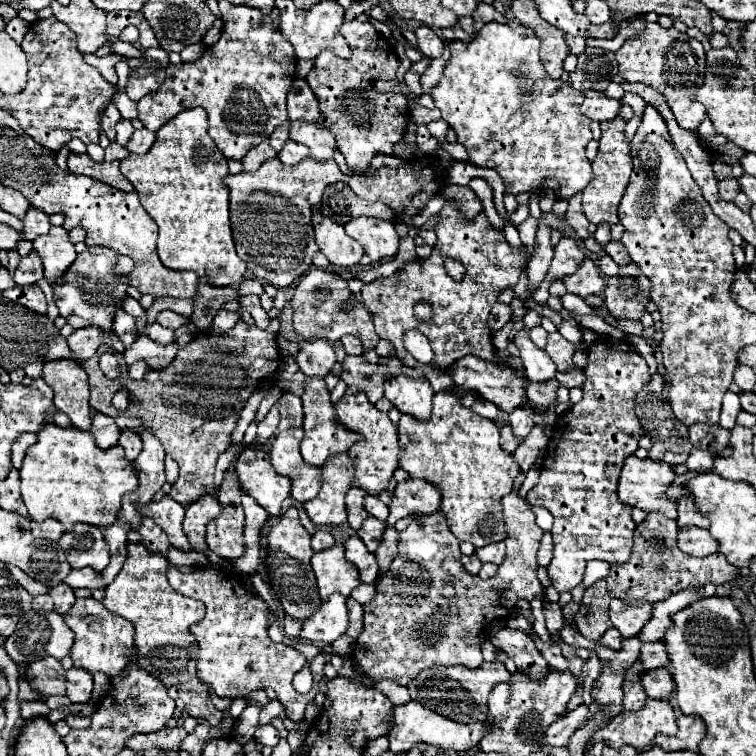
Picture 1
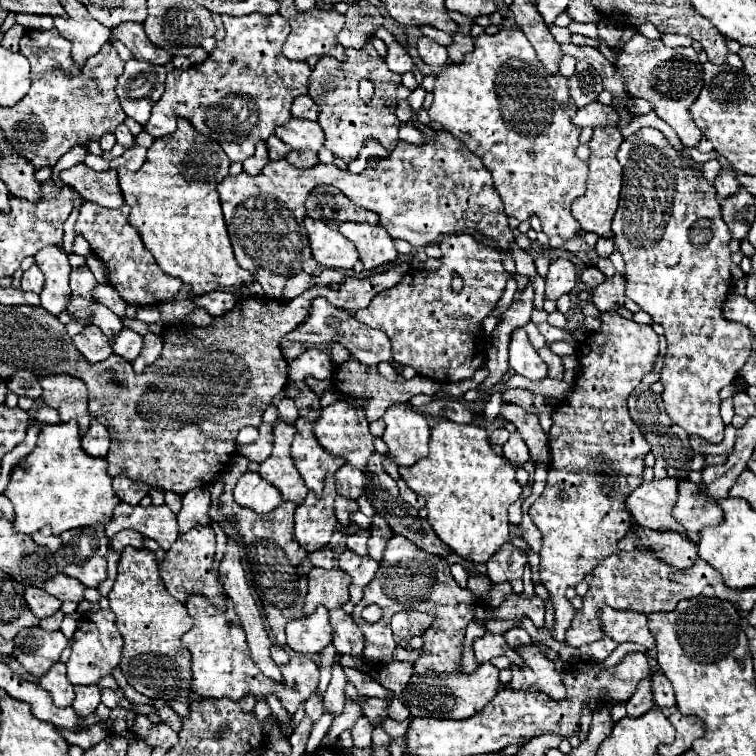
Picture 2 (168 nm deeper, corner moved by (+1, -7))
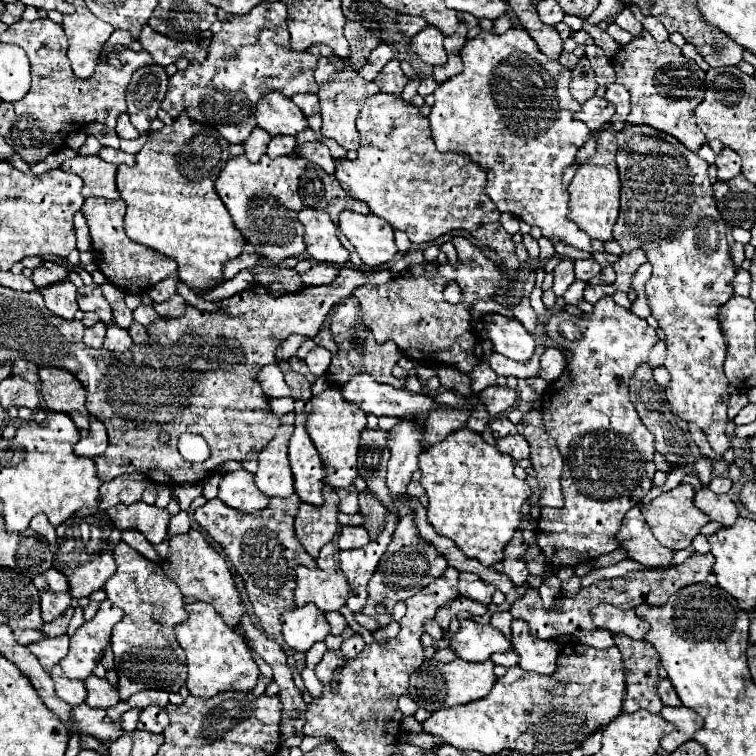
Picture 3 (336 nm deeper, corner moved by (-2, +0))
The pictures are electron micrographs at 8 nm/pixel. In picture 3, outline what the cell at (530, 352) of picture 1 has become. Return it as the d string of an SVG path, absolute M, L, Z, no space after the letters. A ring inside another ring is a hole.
M505 315L485 317L491 323L485 323L493 349L517 363L529 363L535 351L533 335L523 327L521 321L509 319Z

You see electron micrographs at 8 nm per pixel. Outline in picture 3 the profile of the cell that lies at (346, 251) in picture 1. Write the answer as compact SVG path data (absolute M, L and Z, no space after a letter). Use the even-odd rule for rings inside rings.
M303 209L299 211L299 221L305 227L305 245L307 253L315 261L331 263L335 267L345 267L349 263L349 251L341 245L337 231L339 227L327 217L327 213L321 213L319 209Z

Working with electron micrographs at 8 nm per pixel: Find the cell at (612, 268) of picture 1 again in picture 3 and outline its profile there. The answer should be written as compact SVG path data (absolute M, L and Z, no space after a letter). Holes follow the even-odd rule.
M585 259L585 261L575 261L575 277L583 281L591 281L597 277L601 271L601 265L595 259Z

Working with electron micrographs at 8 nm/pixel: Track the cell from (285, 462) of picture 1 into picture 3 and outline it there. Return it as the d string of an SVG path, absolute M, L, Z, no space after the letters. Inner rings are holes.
M281 425L275 437L259 453L255 483L269 497L289 497L295 493L295 481L287 457L287 441L293 435L293 429L293 425Z

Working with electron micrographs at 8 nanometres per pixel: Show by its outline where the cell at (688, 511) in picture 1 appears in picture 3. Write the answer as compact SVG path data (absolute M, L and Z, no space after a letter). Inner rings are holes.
M703 487L695 493L693 503L697 509L701 509L705 515L709 515L711 521L719 521L723 525L733 525L739 515L737 505L729 495L717 495L707 487Z

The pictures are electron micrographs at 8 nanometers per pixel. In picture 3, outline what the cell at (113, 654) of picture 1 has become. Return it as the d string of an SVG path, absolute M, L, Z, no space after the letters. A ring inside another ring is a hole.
M109 599L101 601L97 615L91 621L85 621L71 637L69 653L59 663L65 677L83 681L93 675L93 669L103 659L105 649L111 645L113 625L119 623L121 617L123 611L117 605L113 605Z

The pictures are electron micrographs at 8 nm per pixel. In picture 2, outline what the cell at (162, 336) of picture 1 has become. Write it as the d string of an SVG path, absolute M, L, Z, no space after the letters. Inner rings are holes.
M122 328L122 332L118 332L118 336L114 336L114 340L110 344L112 344L114 354L118 354L120 358L124 358L128 362L134 362L134 358L142 350L142 336L128 328Z

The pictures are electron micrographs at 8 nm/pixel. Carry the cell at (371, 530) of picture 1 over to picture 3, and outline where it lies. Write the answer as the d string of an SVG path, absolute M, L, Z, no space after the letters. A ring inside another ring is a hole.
M343 527L341 535L339 535L339 549L357 549L357 547L365 547L369 543L369 535L365 531L365 527Z

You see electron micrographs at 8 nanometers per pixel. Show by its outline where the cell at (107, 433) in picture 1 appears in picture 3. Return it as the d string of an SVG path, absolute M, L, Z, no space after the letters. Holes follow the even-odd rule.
M93 419L91 427L89 427L89 435L83 437L77 445L75 445L75 453L83 455L83 457L97 457L107 449L107 429L101 421Z

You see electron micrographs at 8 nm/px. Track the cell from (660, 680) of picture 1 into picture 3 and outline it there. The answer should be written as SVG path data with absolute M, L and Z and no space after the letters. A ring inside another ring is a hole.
M667 677L659 681L657 691L659 691L659 697L661 697L663 705L671 705L671 707L679 707L679 705L681 705L681 699L677 697L675 687L673 687L673 683L671 683Z

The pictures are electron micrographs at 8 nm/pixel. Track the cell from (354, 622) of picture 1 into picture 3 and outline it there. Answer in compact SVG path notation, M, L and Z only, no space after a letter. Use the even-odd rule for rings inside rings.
M331 611L331 613L325 613L329 625L331 625L331 635L341 635L349 625L345 621L345 617L339 613L339 611Z

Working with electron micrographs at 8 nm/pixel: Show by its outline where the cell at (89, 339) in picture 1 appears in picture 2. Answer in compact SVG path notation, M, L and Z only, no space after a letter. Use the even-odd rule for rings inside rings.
M88 324L78 336L74 336L74 346L88 362L102 362L112 354L110 340L102 336L102 330L94 324Z

